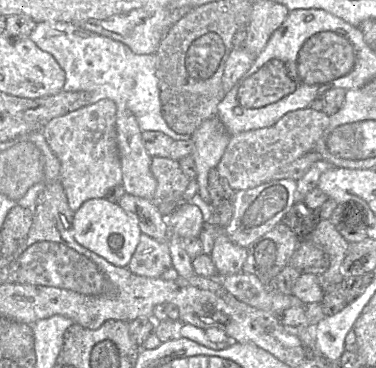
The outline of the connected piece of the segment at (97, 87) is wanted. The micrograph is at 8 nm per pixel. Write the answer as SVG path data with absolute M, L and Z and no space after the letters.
M62 21L37 23L29 38L51 54L64 70L64 91L87 91L91 94L91 104L111 99L117 107L127 107L135 115L141 131L161 131L174 141L190 138L191 134L179 134L172 130L161 114L156 54L134 54L119 41Z

